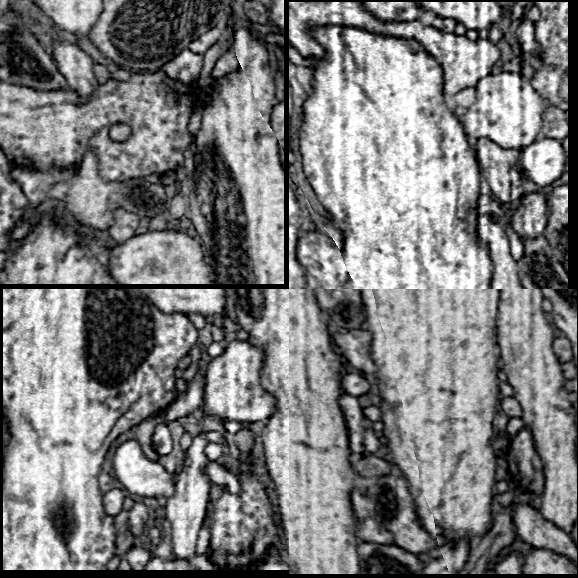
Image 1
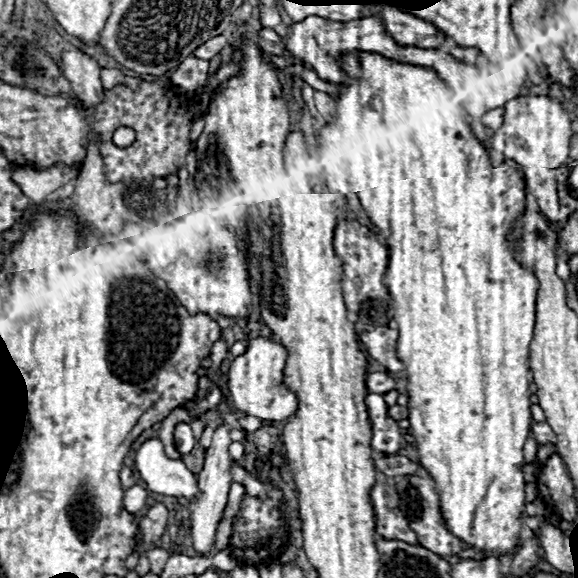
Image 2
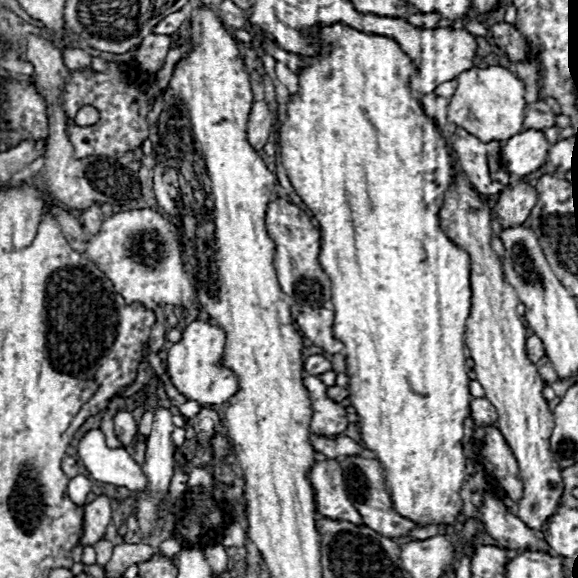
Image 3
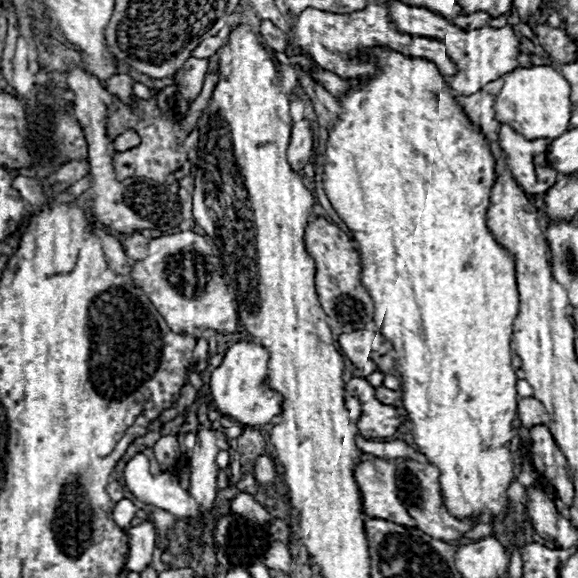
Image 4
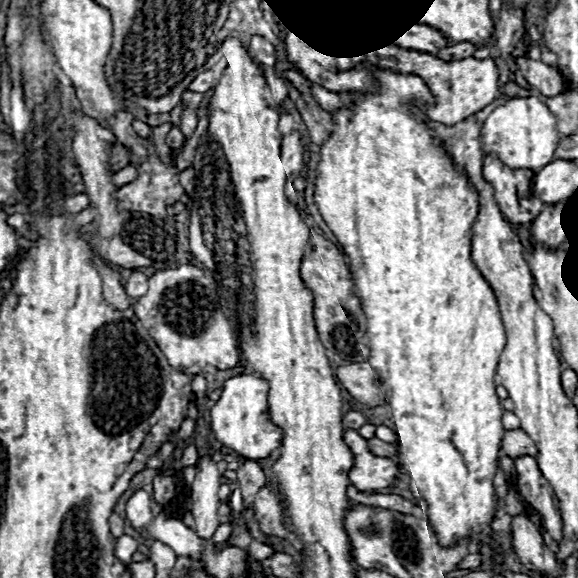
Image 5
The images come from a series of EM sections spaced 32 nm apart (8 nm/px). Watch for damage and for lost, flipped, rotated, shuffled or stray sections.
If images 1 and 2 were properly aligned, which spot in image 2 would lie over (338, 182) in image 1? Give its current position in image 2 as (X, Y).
(386, 196)

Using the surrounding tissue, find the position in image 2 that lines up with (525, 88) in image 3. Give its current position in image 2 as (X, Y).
(573, 119)

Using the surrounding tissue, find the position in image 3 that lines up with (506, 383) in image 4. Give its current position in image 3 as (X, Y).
(457, 383)

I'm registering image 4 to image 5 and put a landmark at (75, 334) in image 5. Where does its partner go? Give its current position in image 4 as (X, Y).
(76, 298)

